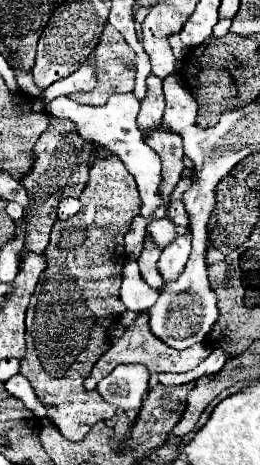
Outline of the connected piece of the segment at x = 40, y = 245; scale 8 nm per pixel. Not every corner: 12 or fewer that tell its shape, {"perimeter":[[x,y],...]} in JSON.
{"perimeter":[[52,118],[22,178],[24,250],[42,254],[56,210],[86,188],[92,146]]}

